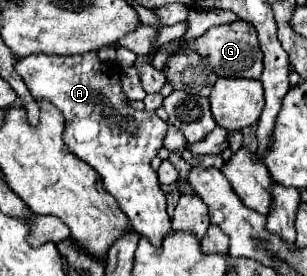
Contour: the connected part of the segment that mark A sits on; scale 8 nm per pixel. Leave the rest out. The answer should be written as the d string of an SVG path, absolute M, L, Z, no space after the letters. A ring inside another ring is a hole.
M94 52L76 56L58 54L32 54L28 58L16 58L16 72L22 76L34 100L48 100L64 116L64 142L72 154L90 164L104 182L104 188L116 198L120 210L128 216L132 230L146 236L154 246L160 246L166 232L170 232L170 216L166 212L166 198L158 186L158 174L152 170L150 162L162 148L168 124L160 120L154 112L134 110L130 100L122 92L122 70L118 62L102 62Z

